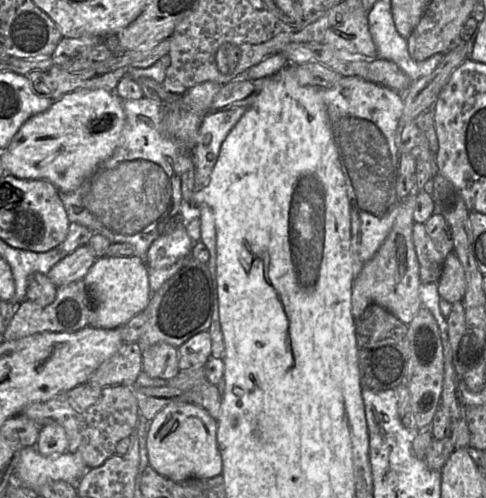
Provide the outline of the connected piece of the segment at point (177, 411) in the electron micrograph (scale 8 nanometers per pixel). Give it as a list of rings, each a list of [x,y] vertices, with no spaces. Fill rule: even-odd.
[[[174,403],[161,410],[151,421],[147,440],[150,465],[162,476],[181,482],[190,478],[210,479],[222,474],[223,462],[217,444],[218,419],[194,403]]]

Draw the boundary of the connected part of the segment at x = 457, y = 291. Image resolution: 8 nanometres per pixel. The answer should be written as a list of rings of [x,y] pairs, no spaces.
[[[454,252],[444,258],[442,273],[437,285],[440,297],[449,303],[463,300],[466,291],[465,273]]]

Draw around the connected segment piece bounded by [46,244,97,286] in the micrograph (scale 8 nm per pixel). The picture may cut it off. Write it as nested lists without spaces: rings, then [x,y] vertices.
[[[86,244],[64,256],[46,275],[57,286],[80,281],[96,259],[93,250]]]

